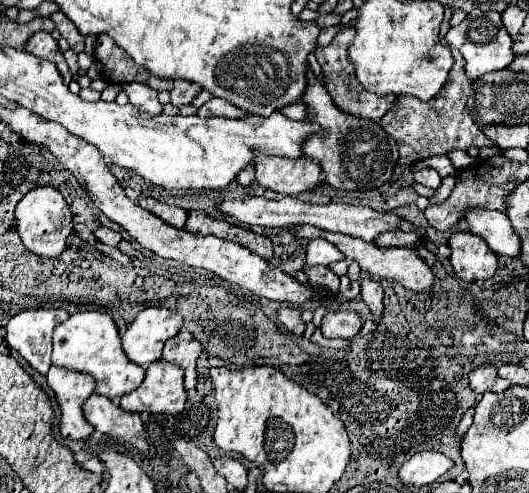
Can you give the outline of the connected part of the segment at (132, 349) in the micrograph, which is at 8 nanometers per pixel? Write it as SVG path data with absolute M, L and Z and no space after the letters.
M145 308L123 336L123 350L131 362L149 366L161 358L163 344L183 326L183 316L167 308Z

